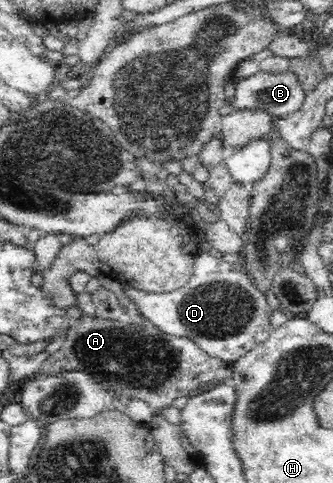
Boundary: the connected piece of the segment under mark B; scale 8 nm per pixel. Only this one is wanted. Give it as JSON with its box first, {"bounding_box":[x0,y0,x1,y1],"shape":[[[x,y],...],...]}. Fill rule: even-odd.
{"bounding_box":[219,68,305,119],"shape":[[[292,68],[284,71],[284,73],[266,73],[266,71],[258,69],[258,73],[237,82],[234,101],[221,108],[219,113],[222,117],[236,111],[236,109],[262,109],[268,111],[273,118],[279,119],[299,111],[305,101],[305,90]]]}

